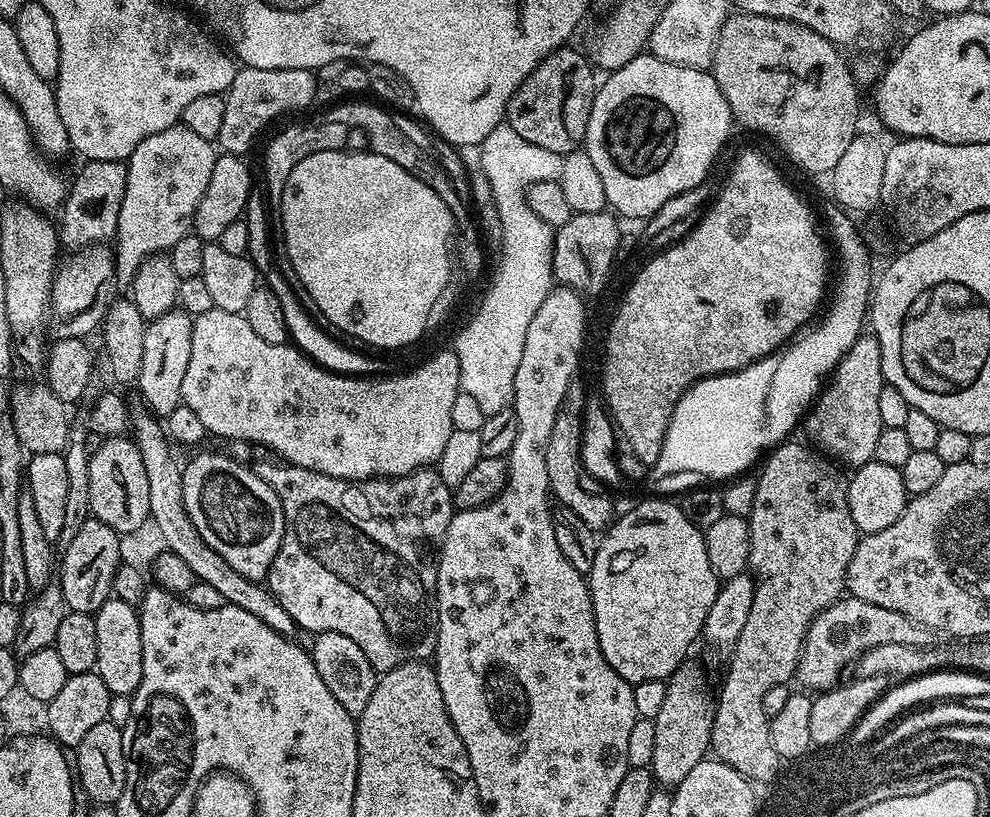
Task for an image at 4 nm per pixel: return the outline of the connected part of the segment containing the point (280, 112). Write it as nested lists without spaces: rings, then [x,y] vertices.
[[[247,66],[237,67],[234,82],[224,96],[226,114],[222,118],[222,130],[218,130],[216,140],[219,147],[228,154],[244,154],[252,144],[252,139],[271,120],[304,108],[316,96],[318,76],[313,69],[258,70]]]

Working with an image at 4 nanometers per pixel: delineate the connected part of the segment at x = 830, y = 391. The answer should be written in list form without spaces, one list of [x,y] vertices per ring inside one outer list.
[[[861,334],[838,361],[827,384],[809,409],[804,420],[809,436],[807,439],[843,467],[850,466],[855,470],[868,464],[873,459],[875,445],[883,428],[878,396],[885,383],[878,338]]]

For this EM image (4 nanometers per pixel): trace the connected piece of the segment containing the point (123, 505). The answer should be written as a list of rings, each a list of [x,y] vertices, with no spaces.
[[[127,435],[109,436],[99,443],[88,457],[91,515],[121,534],[137,530],[150,517],[150,478],[146,478],[142,454]]]

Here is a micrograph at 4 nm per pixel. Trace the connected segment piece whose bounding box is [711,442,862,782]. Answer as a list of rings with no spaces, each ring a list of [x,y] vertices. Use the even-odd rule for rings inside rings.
[[[790,443],[775,445],[770,452],[772,457],[755,477],[757,493],[754,494],[753,509],[746,517],[750,526],[748,562],[756,582],[754,602],[746,626],[742,626],[742,634],[738,634],[736,645],[730,650],[732,661],[728,664],[720,696],[718,692],[716,717],[712,723],[711,751],[715,759],[741,772],[749,782],[775,781],[781,771],[780,756],[774,750],[774,742],[770,742],[770,718],[766,710],[762,710],[762,697],[773,686],[788,684],[795,677],[796,663],[812,619],[845,595],[846,570],[862,535],[850,514],[848,480],[843,476],[844,472],[807,443]]]

